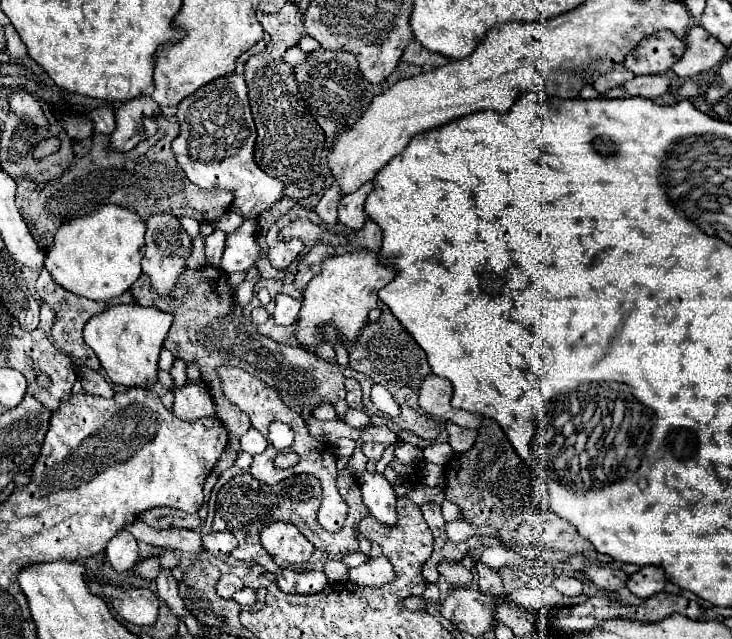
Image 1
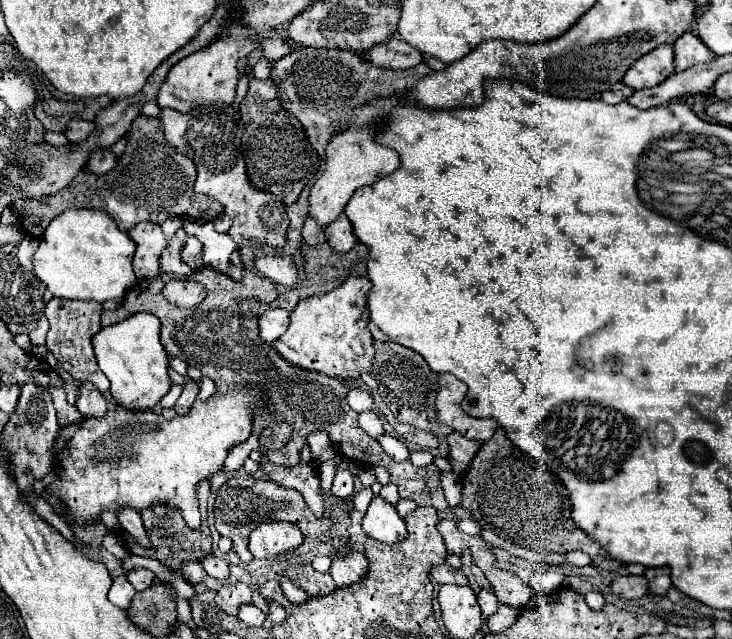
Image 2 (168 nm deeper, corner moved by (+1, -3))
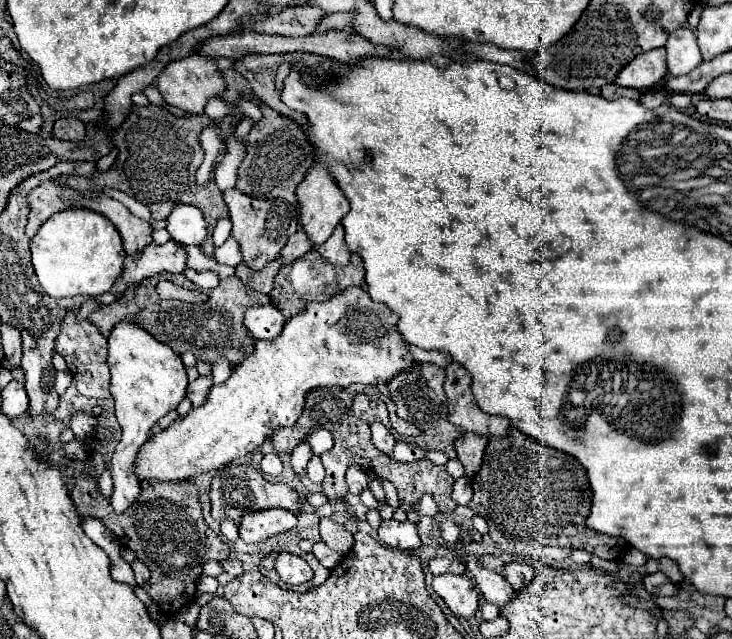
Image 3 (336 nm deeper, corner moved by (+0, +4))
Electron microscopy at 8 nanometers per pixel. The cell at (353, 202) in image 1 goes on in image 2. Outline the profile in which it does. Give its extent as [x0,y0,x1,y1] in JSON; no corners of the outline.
[326,213,356,253]

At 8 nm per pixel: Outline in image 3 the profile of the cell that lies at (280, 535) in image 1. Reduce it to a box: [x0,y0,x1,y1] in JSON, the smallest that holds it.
[239,508,297,542]

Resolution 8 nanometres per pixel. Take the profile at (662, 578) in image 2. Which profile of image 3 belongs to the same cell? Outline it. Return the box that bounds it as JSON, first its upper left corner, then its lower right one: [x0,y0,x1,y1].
[659,558,683,582]

